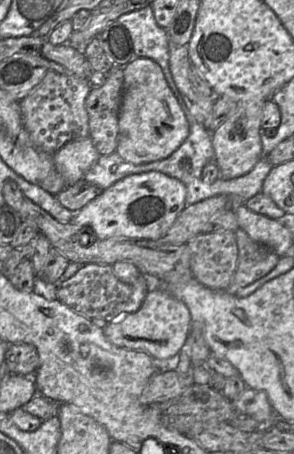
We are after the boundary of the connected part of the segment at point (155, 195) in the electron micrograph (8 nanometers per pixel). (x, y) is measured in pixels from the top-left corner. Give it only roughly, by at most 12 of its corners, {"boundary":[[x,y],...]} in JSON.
{"boundary":[[128,175],[75,212],[101,240],[157,240],[186,185]]}

